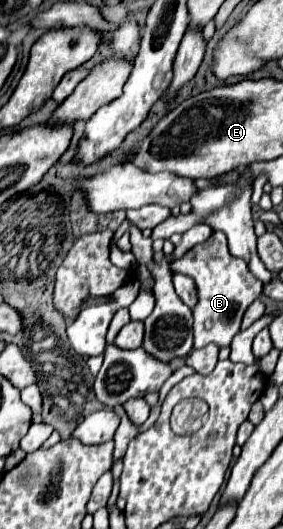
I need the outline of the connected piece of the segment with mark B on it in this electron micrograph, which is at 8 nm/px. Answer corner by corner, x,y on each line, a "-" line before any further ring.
214,231
208,241
192,247
180,259
170,261
170,269
174,273
184,273
192,277
198,287
198,305
196,305
196,311
192,311
194,349
204,347
208,343
216,343
218,347
230,345
234,335
240,331
240,321
246,307
260,297
264,285
248,271
246,261
230,255
226,245
226,235
220,231

